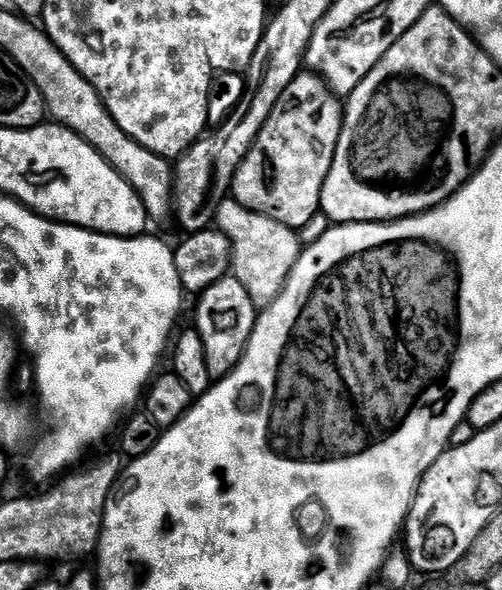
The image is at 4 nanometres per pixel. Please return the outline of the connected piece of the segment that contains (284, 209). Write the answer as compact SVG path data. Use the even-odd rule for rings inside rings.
M301 71L266 118L234 178L231 195L246 210L274 218L282 226L293 230L306 227L320 212L322 186L334 162L344 110L341 97L319 75Z

